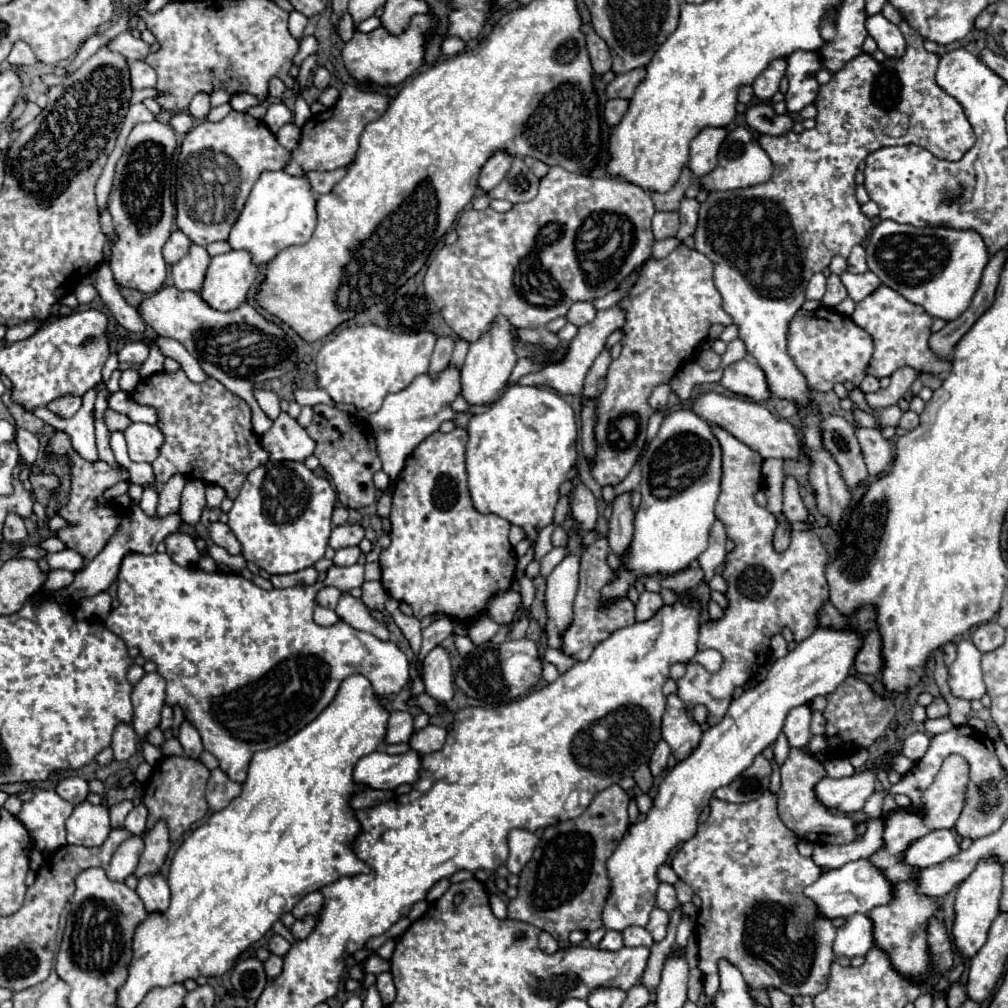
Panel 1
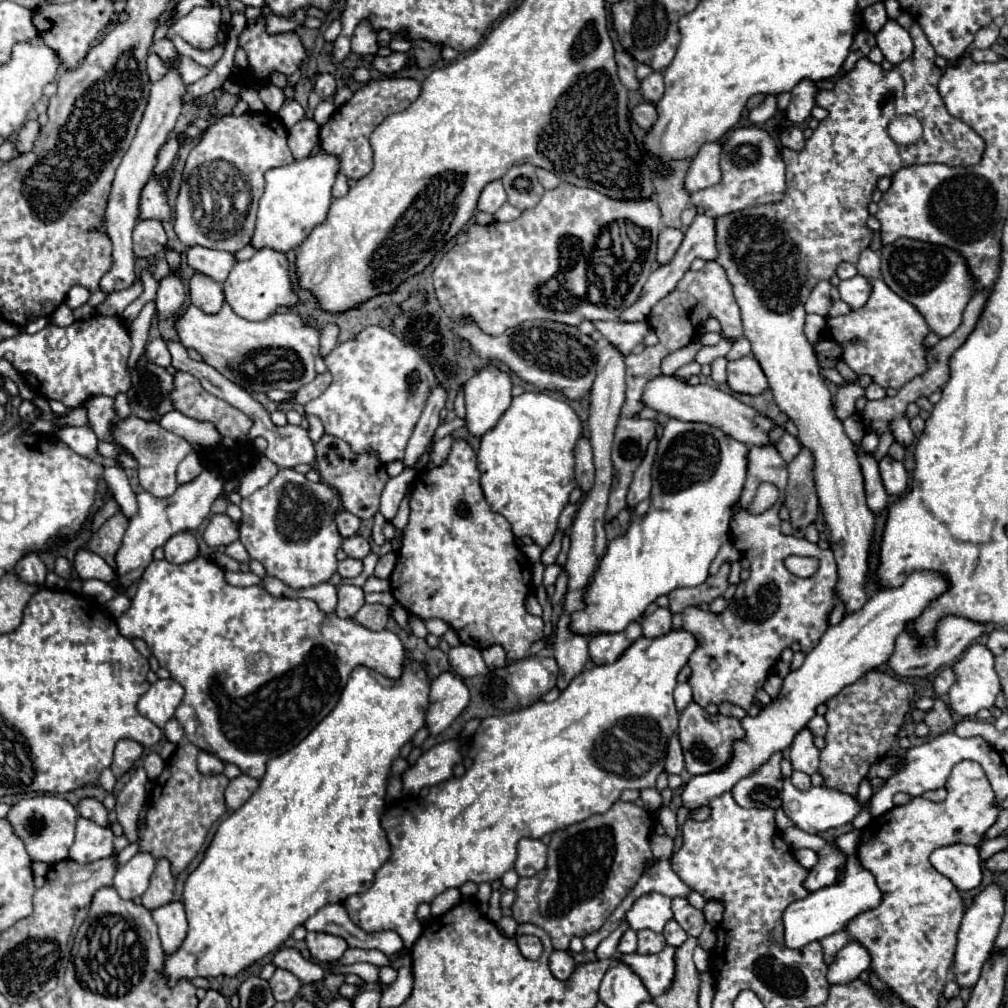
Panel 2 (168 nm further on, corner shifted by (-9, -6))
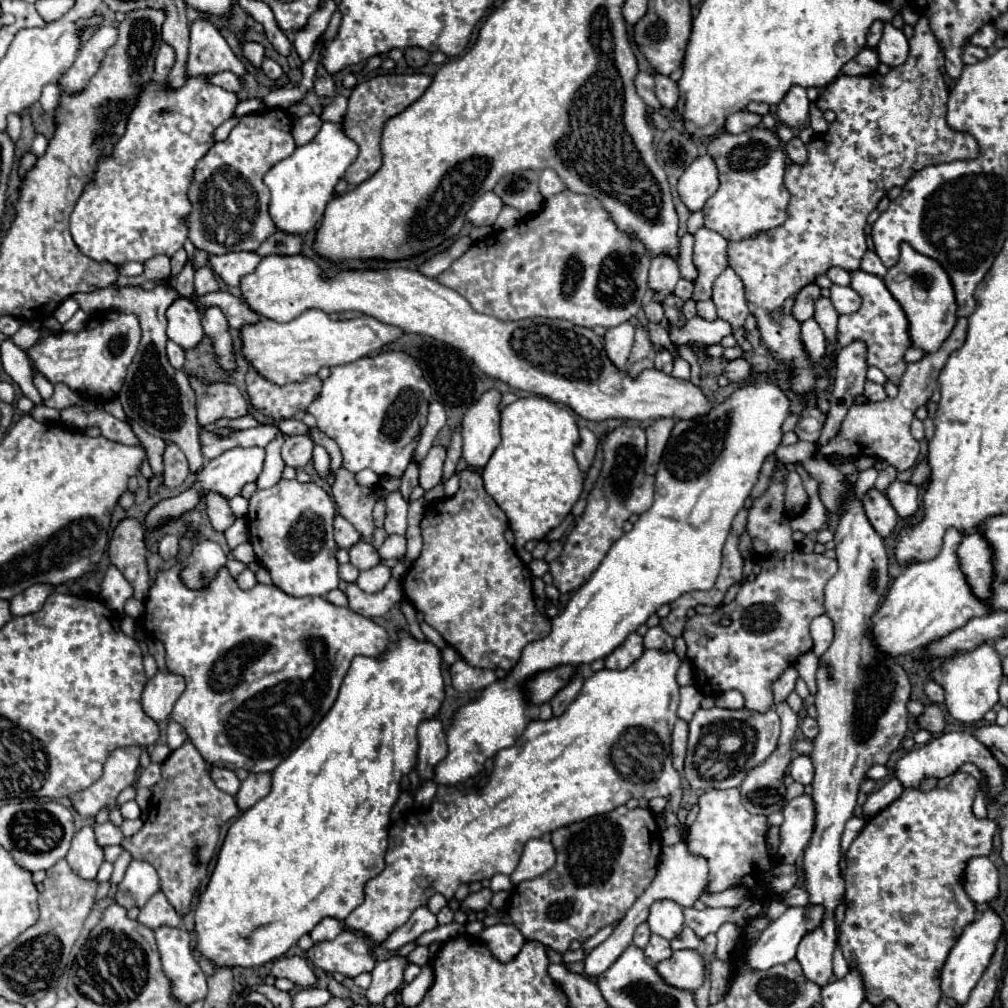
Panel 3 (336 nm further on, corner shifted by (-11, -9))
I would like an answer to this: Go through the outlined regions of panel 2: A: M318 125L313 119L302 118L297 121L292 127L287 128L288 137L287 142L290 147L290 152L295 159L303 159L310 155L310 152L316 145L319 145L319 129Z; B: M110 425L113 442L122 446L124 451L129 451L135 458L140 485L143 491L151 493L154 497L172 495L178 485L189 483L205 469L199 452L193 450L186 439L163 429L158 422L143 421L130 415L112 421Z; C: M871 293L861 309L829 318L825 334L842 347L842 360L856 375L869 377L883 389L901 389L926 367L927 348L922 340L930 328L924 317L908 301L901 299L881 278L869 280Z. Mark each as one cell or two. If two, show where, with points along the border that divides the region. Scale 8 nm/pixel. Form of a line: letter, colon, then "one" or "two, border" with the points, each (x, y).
A: one
B: two, border (192, 449), (176, 467), (175, 477), (179, 484)
C: one

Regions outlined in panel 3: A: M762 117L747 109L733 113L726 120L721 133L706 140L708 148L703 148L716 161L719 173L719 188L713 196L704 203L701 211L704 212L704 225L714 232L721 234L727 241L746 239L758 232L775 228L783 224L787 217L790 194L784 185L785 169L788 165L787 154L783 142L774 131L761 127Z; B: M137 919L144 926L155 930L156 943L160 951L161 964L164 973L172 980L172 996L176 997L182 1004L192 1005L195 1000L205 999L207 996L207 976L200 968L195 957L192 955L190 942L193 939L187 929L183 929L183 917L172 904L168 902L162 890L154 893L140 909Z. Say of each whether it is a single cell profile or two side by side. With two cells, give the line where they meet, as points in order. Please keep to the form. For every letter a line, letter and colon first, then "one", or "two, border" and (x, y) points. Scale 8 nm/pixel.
A: two, border (760, 127), (752, 127), (739, 133), (730, 133), (724, 130)
B: two, border (181, 928), (179, 926), (163, 924), (154, 929)

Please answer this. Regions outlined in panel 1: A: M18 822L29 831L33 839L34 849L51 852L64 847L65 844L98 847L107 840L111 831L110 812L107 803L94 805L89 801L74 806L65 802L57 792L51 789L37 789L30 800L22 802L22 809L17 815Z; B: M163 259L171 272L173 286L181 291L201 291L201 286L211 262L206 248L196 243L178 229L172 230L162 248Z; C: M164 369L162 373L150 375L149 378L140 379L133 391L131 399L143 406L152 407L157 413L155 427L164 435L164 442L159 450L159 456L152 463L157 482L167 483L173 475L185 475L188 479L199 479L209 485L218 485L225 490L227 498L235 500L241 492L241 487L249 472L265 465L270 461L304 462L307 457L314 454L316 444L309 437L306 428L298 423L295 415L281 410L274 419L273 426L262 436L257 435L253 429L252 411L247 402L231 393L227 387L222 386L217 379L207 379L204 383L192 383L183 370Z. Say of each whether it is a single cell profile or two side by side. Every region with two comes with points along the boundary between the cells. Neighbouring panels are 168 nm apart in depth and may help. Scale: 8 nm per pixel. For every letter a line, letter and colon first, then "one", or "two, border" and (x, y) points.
A: two, border (74, 806), (65, 820), (65, 839), (67, 843)
B: two, border (192, 243), (186, 253), (169, 267)
C: two, border (261, 436), (260, 443), (268, 452), (269, 459)

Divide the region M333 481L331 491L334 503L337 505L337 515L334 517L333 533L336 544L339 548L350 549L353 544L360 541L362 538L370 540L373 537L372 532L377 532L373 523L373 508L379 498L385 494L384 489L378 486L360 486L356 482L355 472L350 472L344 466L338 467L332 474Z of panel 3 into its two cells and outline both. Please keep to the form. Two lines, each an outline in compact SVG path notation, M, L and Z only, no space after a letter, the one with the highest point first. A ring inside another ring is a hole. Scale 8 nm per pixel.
M344 466L338 467L332 474L331 491L337 513L341 514L360 532L361 537L370 540L372 532L377 532L373 523L373 508L379 498L385 494L378 486L360 486L356 482L355 472Z
M339 513L334 517L333 533L339 548L350 549L362 539L360 532Z

